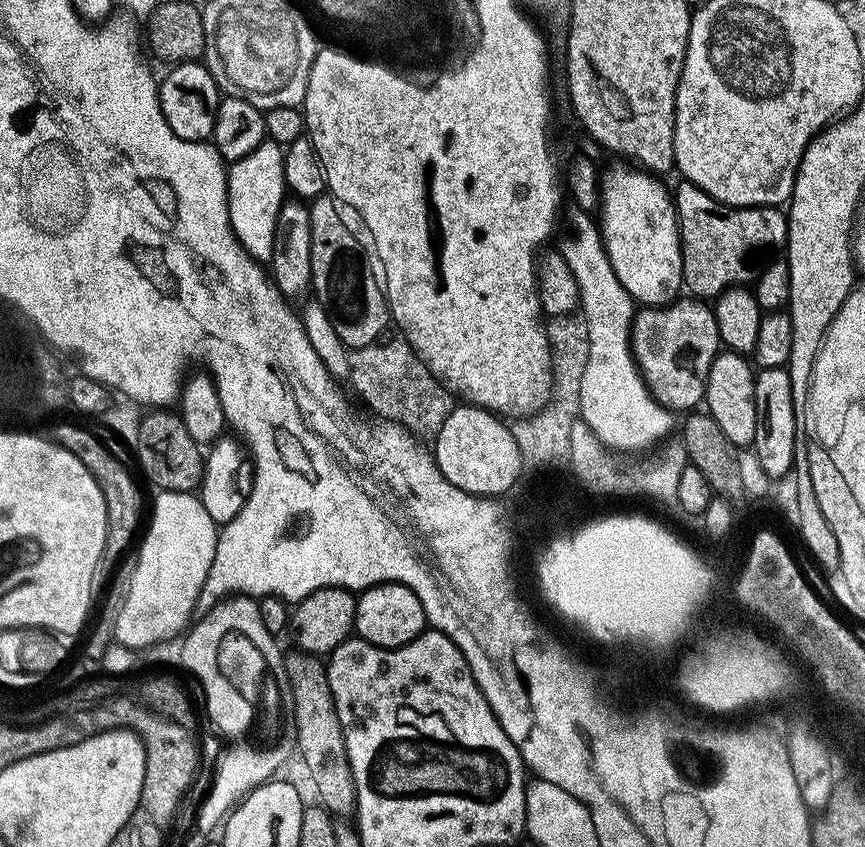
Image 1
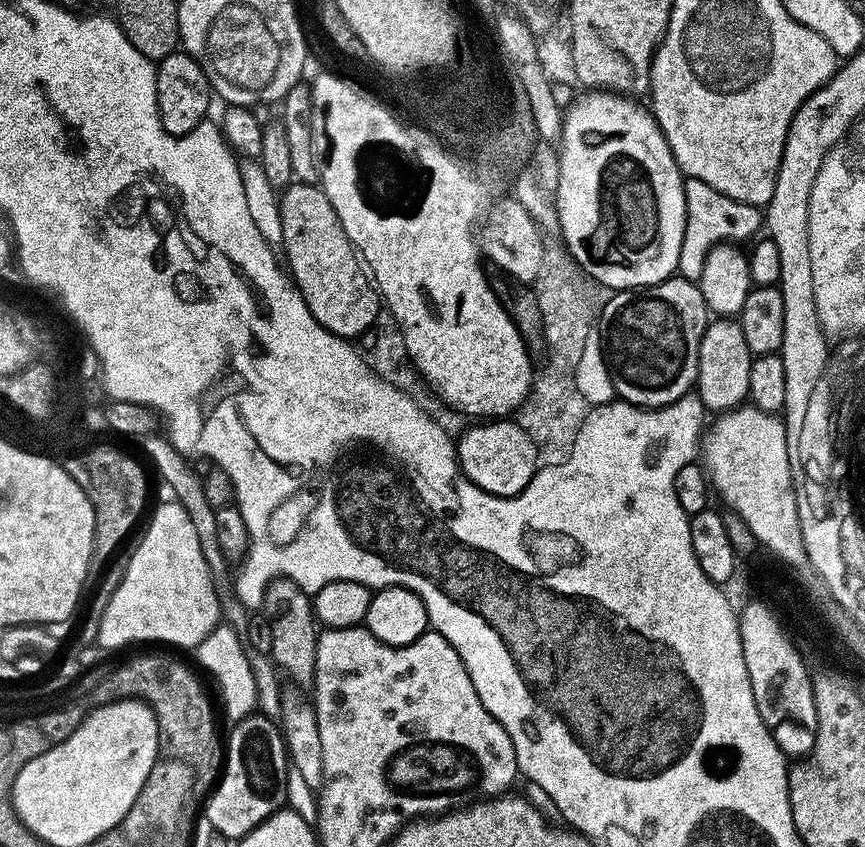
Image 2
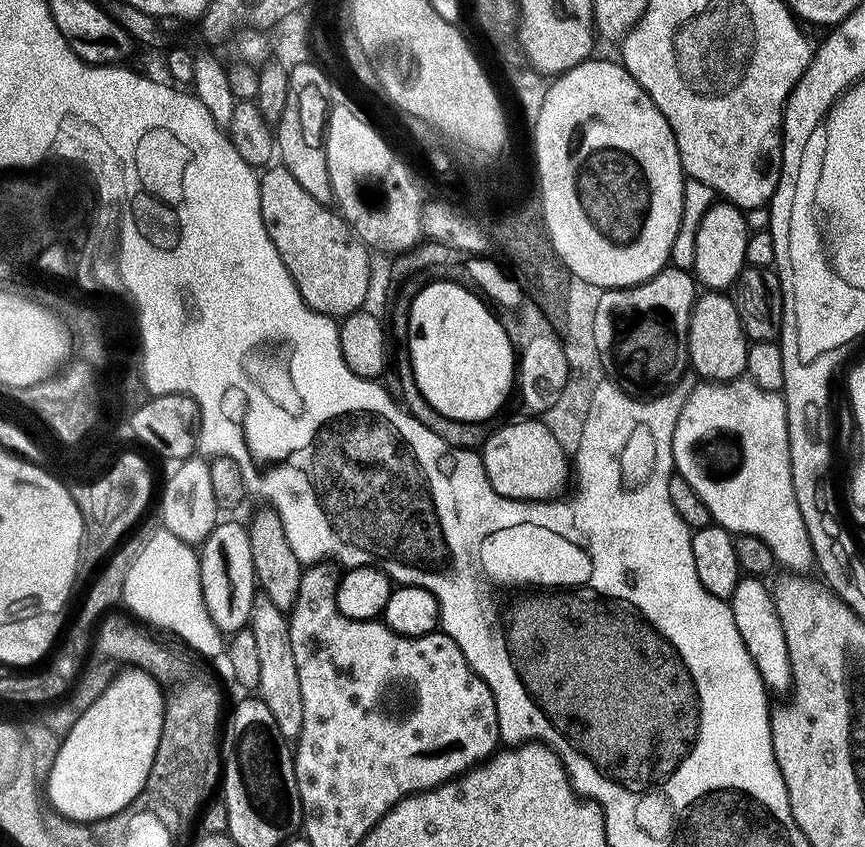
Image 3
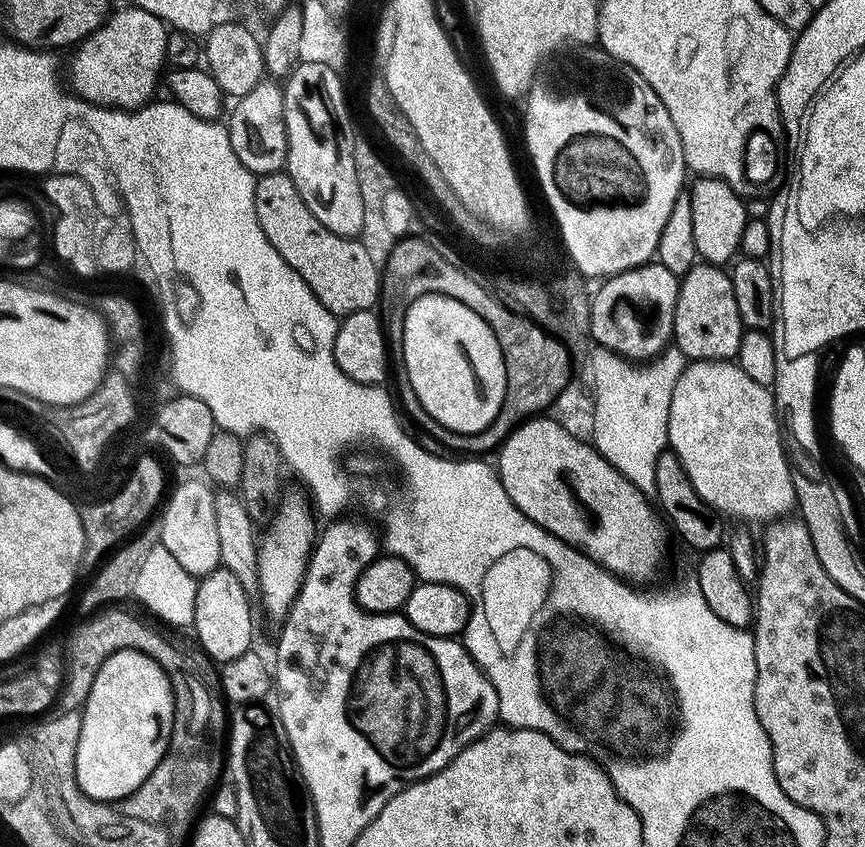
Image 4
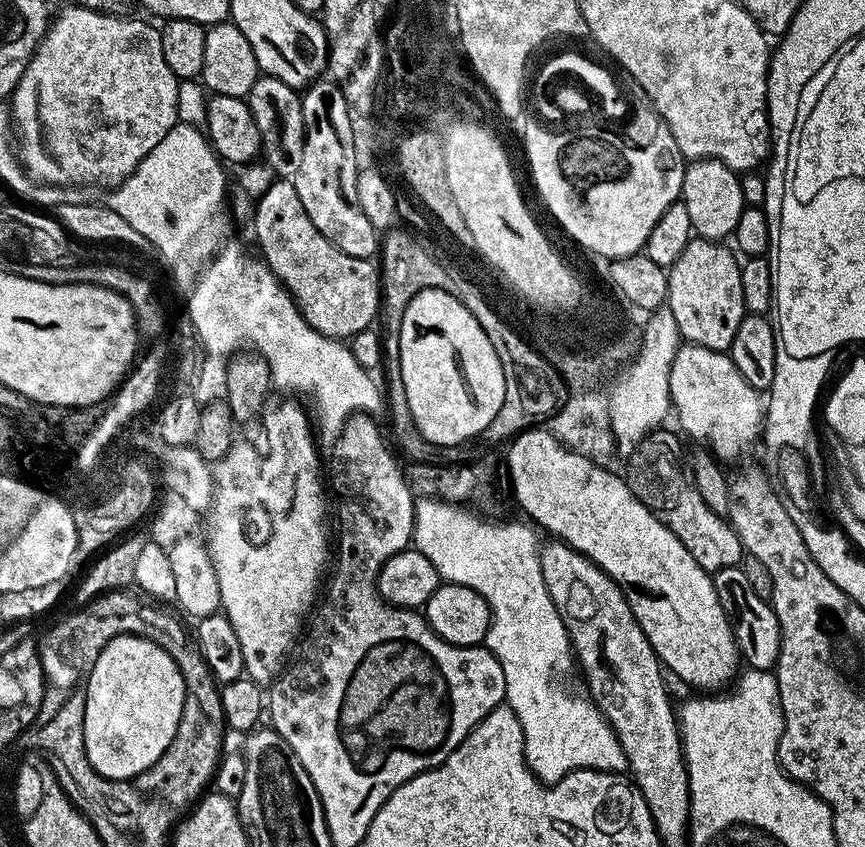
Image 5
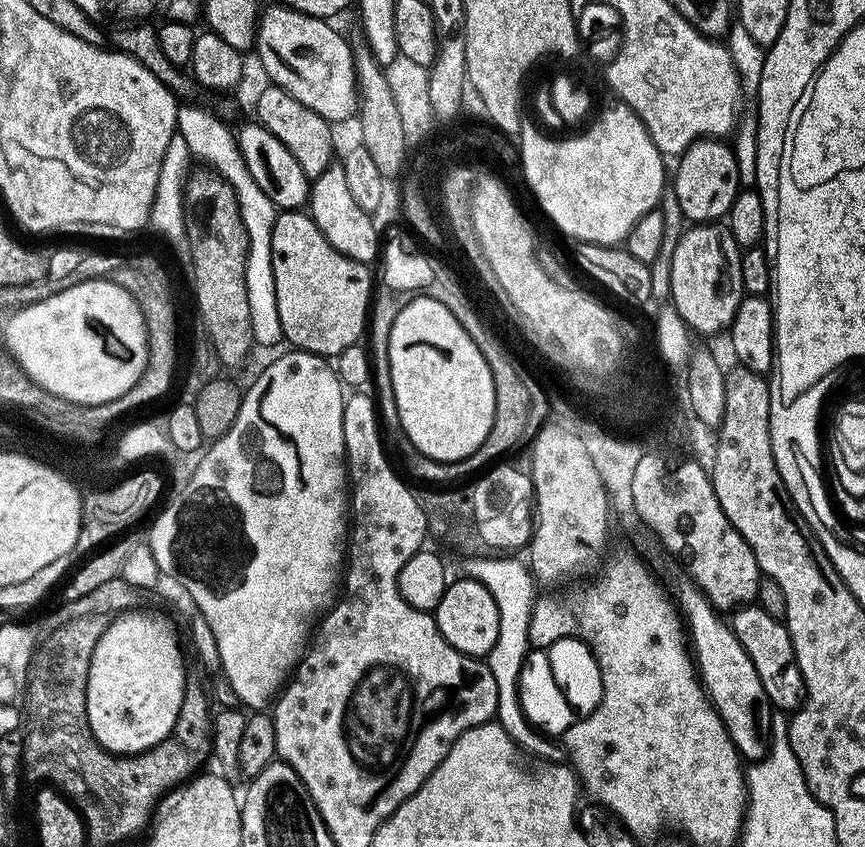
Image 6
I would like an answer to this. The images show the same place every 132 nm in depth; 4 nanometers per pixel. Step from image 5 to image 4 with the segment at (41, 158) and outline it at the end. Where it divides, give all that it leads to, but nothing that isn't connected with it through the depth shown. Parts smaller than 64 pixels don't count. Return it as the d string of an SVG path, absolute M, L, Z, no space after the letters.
M128 6L125 12L113 11L103 26L81 40L71 53L71 91L92 104L127 110L142 108L157 95L156 83L162 80L160 67L166 64L168 34L164 21L142 8Z

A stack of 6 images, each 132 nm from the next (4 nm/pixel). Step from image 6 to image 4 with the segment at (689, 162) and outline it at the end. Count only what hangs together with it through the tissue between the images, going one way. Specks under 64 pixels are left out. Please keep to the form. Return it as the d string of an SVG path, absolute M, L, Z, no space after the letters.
M700 176L693 184L691 181L688 197L690 214L694 214L694 246L697 257L705 264L727 265L740 252L742 230L746 230L749 219L744 208L745 201L716 176Z

